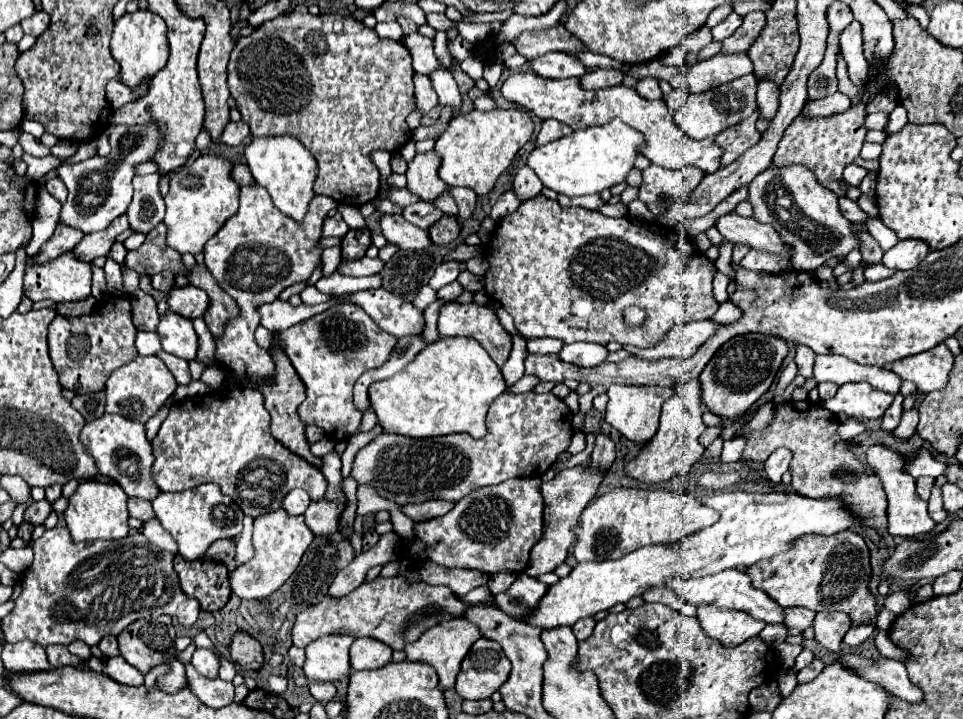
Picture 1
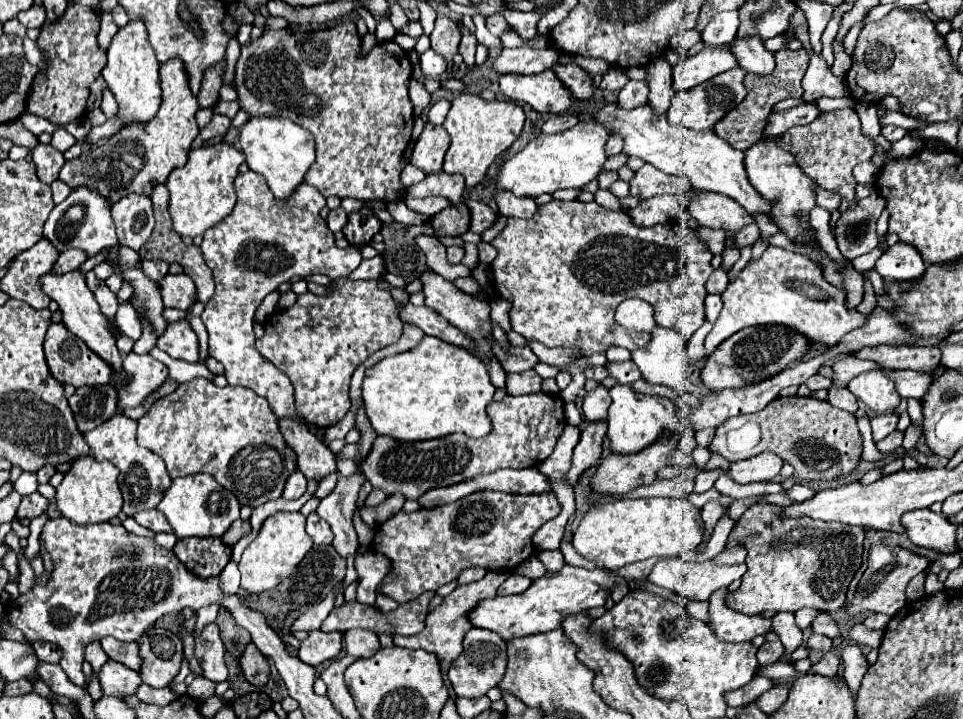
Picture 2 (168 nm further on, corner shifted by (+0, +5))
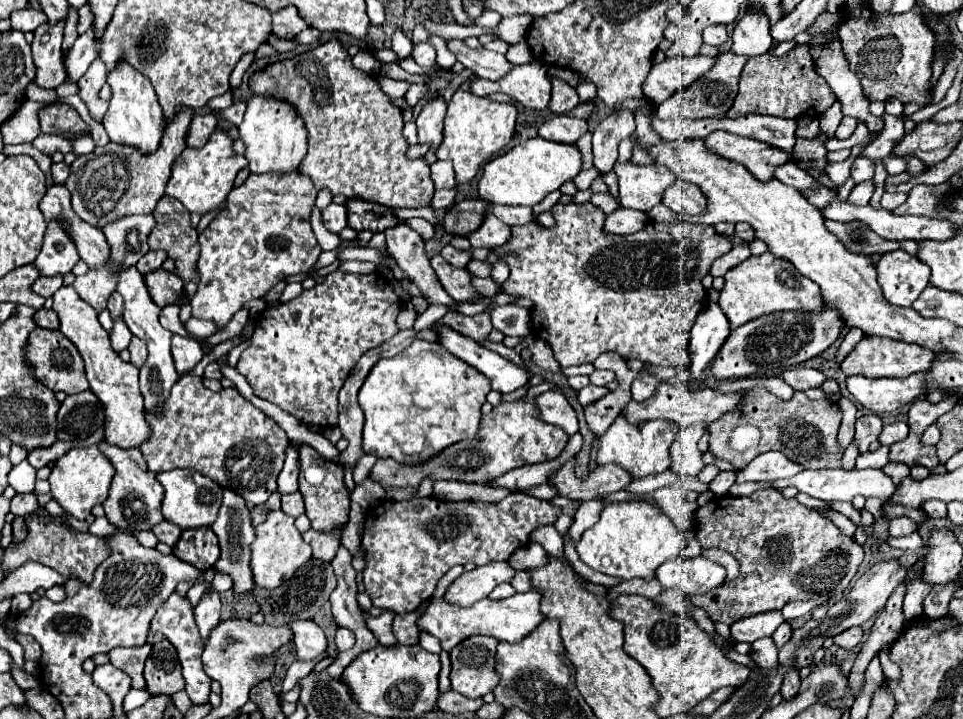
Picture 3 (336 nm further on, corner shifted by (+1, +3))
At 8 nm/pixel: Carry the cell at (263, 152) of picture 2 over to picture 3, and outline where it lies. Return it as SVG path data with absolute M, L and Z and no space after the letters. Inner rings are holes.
M251 97L243 123L239 125L239 137L245 143L245 159L249 161L251 173L291 173L297 171L303 157L307 155L307 129L297 111L285 103L269 97Z

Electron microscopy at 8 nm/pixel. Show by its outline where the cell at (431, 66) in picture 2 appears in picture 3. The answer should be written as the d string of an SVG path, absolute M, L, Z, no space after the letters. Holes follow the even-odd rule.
M427 41L413 45L413 57L421 67L433 67L435 65L435 49Z

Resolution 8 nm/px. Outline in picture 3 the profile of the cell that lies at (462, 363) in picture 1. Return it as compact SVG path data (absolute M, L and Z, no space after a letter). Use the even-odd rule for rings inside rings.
M415 339L407 349L403 349L403 353L379 361L359 391L359 405L365 413L363 449L367 453L377 453L379 457L395 457L395 461L421 461L437 455L439 449L445 449L447 445L473 439L479 431L481 405L489 391L491 383L483 373L447 353L439 343Z

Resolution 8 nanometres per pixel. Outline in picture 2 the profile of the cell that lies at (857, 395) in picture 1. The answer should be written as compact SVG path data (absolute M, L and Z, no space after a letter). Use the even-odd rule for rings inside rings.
M882 371L860 373L848 383L848 389L876 413L888 413L900 405L894 381Z

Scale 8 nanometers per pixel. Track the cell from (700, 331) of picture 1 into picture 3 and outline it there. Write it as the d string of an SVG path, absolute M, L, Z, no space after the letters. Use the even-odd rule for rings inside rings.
M641 369L641 373L631 385L631 395L635 401L645 401L647 397L651 397L651 393L655 393L655 385L661 385L661 383L663 381L657 379L653 373L649 373L647 369Z

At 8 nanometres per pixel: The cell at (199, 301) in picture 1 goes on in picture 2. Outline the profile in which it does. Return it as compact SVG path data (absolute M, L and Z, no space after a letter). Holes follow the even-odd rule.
M184 273L180 275L164 275L164 279L158 281L160 293L166 307L176 307L188 311L196 301L196 287L192 279Z

